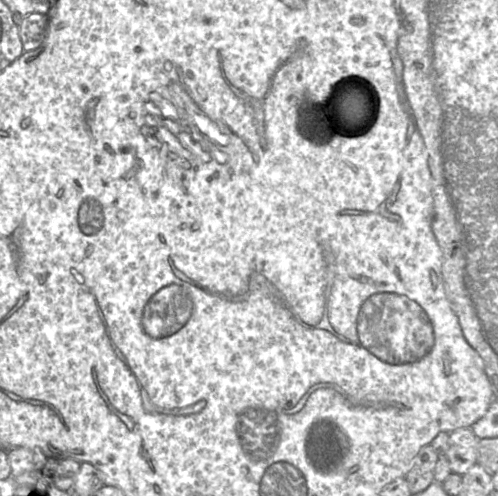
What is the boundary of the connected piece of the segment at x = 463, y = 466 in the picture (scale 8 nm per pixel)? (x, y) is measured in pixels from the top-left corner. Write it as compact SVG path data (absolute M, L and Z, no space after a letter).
M471 428L449 432L447 459L452 473L464 475L478 459L478 437Z

